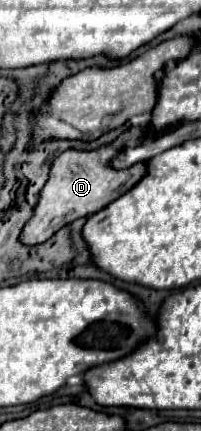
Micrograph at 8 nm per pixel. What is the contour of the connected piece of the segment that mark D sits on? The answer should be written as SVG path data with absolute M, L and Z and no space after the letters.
M133 126L123 136L119 136L111 146L103 146L93 152L67 150L61 156L57 156L51 166L49 180L39 192L39 202L33 208L33 216L27 220L27 224L19 234L19 242L25 246L41 244L49 240L63 226L71 224L73 220L85 218L89 214L95 214L97 210L105 208L109 202L119 198L123 192L127 192L131 186L135 186L135 182L139 182L139 178L145 174L145 164L139 162L127 170L113 170L109 166L109 160L117 152L121 152L121 148L129 140L143 140L143 136L145 136L145 126Z

